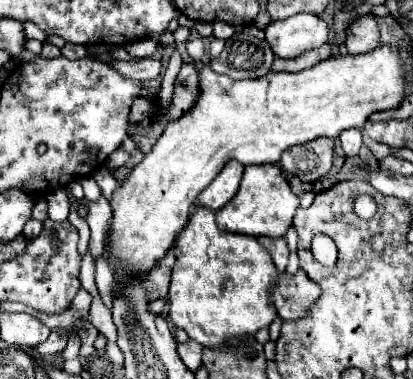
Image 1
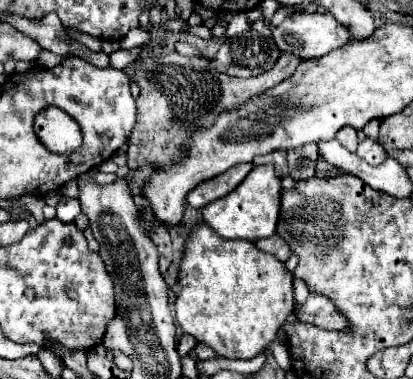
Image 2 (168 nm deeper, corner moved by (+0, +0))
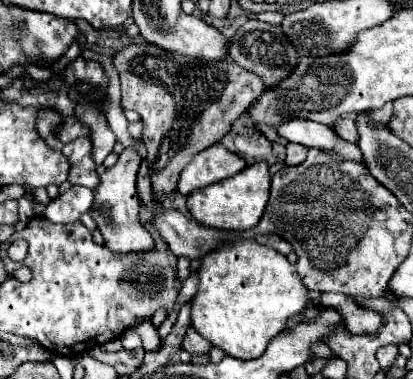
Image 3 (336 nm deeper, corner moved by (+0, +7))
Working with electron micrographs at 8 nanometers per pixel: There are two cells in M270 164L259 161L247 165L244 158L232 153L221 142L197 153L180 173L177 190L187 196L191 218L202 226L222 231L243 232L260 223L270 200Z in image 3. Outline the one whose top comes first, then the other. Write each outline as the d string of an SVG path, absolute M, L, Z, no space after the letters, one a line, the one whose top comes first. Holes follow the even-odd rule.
M218 142L193 157L180 173L177 190L182 196L189 196L198 189L228 180L228 177L235 176L246 167L244 158Z
M259 161L247 165L240 173L228 180L219 181L195 193L187 196L187 206L191 218L202 226L222 231L243 232L254 229L260 223L270 200L271 190L270 164L266 161Z

